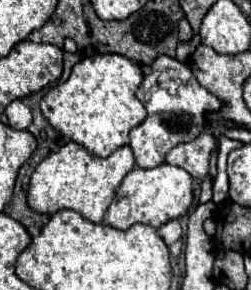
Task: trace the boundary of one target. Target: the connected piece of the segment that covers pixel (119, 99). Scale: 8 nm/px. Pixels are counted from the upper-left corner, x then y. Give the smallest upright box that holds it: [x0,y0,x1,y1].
[41,55,147,157]

